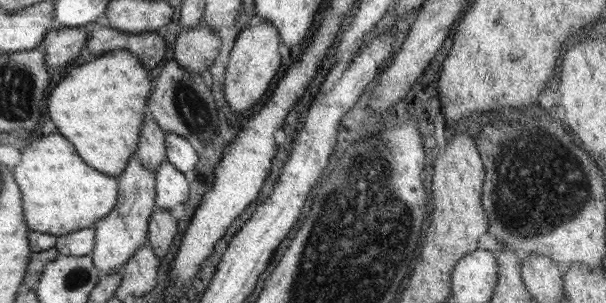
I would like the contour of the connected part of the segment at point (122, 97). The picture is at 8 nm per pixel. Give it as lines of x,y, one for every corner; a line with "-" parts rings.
110,51
69,71
47,99
47,113
59,133
71,141
87,165
105,175
118,178
137,151
143,107
153,87
148,70
131,51

